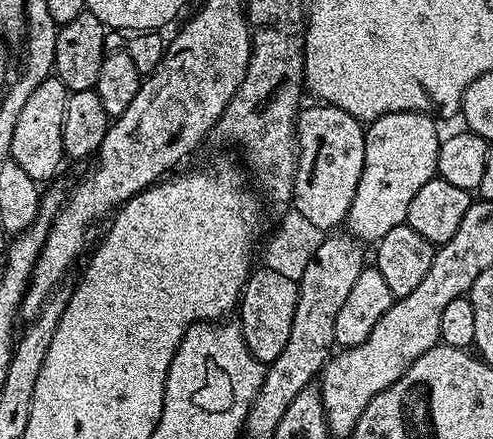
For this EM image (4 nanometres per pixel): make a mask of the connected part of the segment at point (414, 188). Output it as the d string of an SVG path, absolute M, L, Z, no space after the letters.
M390 113L384 117L370 122L365 132L365 163L361 171L361 183L357 183L357 195L353 195L353 207L349 207L345 225L350 236L358 237L360 242L377 243L393 227L404 224L409 211L409 203L413 203L413 195L425 187L437 176L437 155L439 154L439 142L441 132L437 126L436 118L426 113Z

